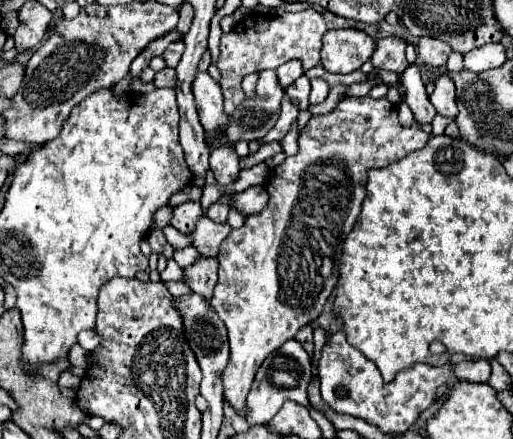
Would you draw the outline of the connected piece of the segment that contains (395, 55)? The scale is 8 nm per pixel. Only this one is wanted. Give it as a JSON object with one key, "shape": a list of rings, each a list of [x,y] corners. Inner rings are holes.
{"shape":[[[388,36],[388,38],[378,38],[376,40],[376,50],[372,54],[372,64],[382,70],[392,70],[396,74],[402,74],[406,70],[408,60],[406,60],[406,40],[398,36]]]}

